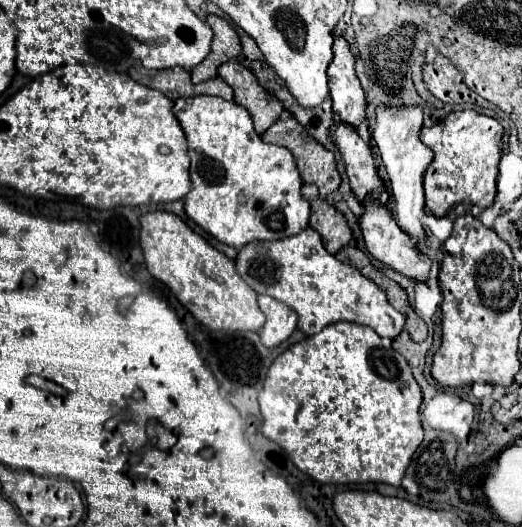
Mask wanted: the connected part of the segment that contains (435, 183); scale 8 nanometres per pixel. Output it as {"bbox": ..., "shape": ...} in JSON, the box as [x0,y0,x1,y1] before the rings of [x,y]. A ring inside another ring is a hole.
{"bbox":[421,111,503,217],"shape":[[[455,111],[445,115],[433,127],[421,129],[421,141],[435,153],[433,163],[425,171],[425,207],[435,217],[445,217],[463,201],[477,203],[481,211],[489,209],[497,195],[497,175],[501,161],[503,127],[477,111]]]}

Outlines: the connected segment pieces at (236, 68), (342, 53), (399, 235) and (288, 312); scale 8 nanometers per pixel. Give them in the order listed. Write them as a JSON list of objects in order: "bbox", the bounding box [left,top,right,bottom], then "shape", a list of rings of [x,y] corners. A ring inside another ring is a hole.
[{"bbox":[219,61,283,135],"shape":[[[227,61],[219,67],[219,77],[223,77],[231,85],[235,93],[235,103],[249,111],[255,133],[261,135],[279,119],[283,105],[275,97],[271,97],[269,101],[267,91],[257,83],[257,77],[247,67],[237,61]]]},{"bbox":[327,37,367,127],"shape":[[[343,37],[333,39],[335,57],[327,69],[333,111],[341,117],[343,123],[357,127],[365,119],[367,99],[355,73],[355,57],[349,51],[349,43]]]},{"bbox":[359,195,431,281],"shape":[[[369,195],[369,199],[365,199],[363,203],[363,215],[359,217],[359,225],[361,225],[361,231],[363,231],[363,239],[365,239],[365,245],[367,245],[367,251],[379,259],[383,265],[387,267],[393,267],[395,271],[403,273],[405,277],[411,277],[411,279],[417,279],[417,281],[427,281],[429,277],[429,267],[431,267],[431,259],[419,251],[417,243],[399,229],[399,225],[395,223],[391,211],[377,199],[373,199]]]},{"bbox":[259,295,297,347],"shape":[[[259,295],[259,309],[265,313],[265,325],[259,331],[261,343],[265,347],[277,347],[283,343],[297,327],[297,313],[277,299]]]}]

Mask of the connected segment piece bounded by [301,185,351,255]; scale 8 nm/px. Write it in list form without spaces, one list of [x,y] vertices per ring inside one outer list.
[[[303,185],[301,193],[311,203],[309,227],[315,229],[321,235],[325,249],[331,255],[335,255],[351,239],[351,229],[349,229],[345,217],[333,205],[325,203],[321,199],[321,195],[319,195],[315,185]]]

